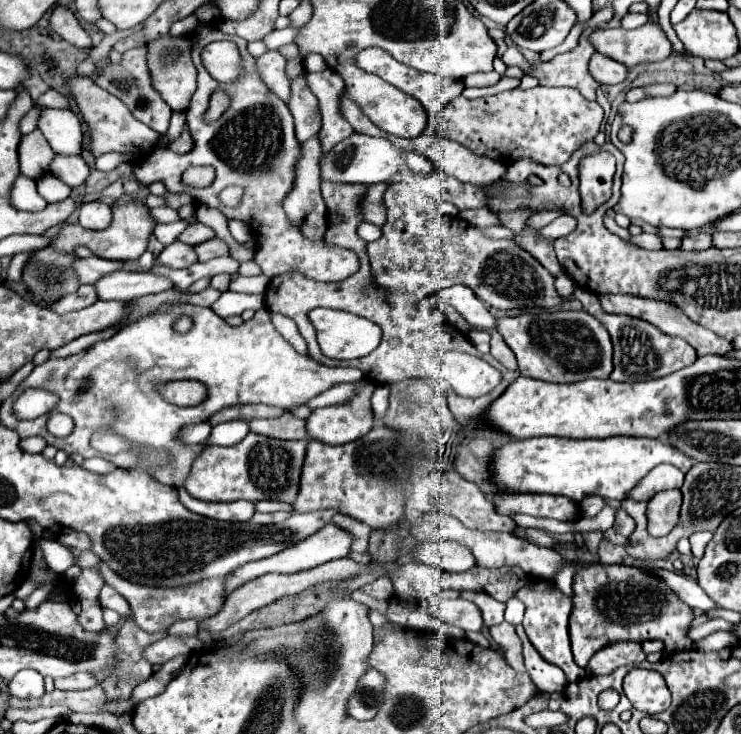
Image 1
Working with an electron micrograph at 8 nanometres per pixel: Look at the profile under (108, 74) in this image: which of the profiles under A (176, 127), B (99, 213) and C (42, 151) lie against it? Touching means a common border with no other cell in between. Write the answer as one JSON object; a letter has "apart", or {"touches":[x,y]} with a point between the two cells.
{"A":{"touches":[169,123]},"B":"apart","C":"apart"}

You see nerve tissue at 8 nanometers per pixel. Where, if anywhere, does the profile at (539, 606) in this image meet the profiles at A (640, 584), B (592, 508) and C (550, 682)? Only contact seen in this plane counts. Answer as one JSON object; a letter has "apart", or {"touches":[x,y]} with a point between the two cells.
{"A":{"touches":[569,637]},"B":"apart","C":{"touches":[541,655]}}

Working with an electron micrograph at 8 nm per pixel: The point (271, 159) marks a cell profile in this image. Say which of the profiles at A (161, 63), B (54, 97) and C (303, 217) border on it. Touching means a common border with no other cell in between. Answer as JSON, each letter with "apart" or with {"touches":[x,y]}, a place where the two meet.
{"A":{"touches":[195,68]},"B":"apart","C":{"touches":[285,197]}}

